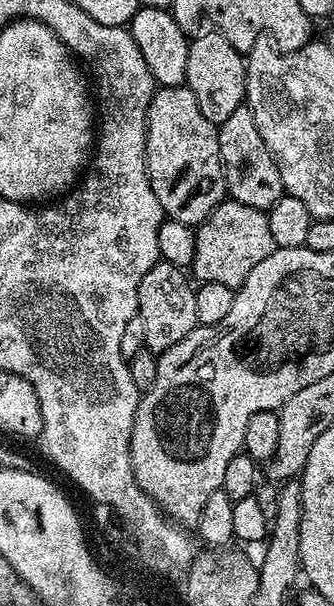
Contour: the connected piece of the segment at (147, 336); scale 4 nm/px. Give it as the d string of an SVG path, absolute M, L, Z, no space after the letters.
M157 262L150 269L146 278L142 278L142 286L138 290L138 314L142 318L144 348L147 351L159 354L170 350L170 346L182 342L182 338L186 338L190 330L197 328L195 297L196 288L186 275L185 269L163 262Z

